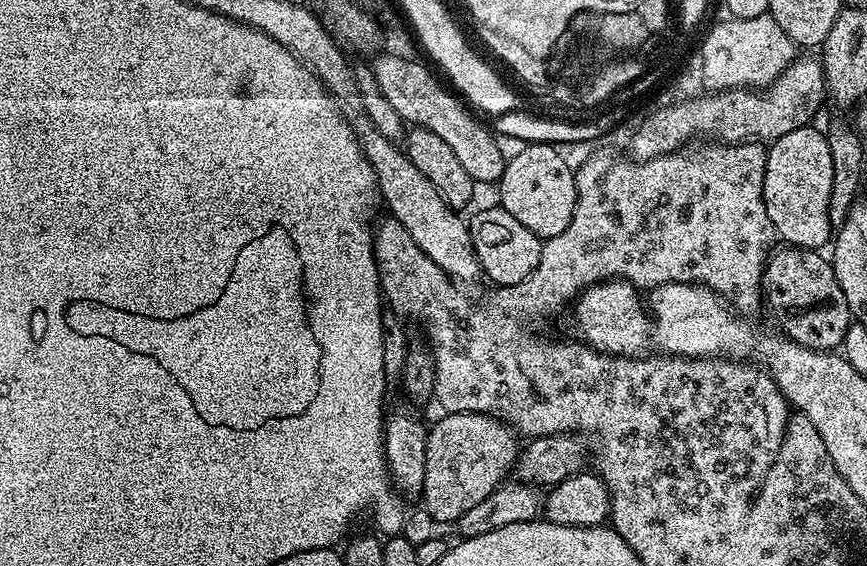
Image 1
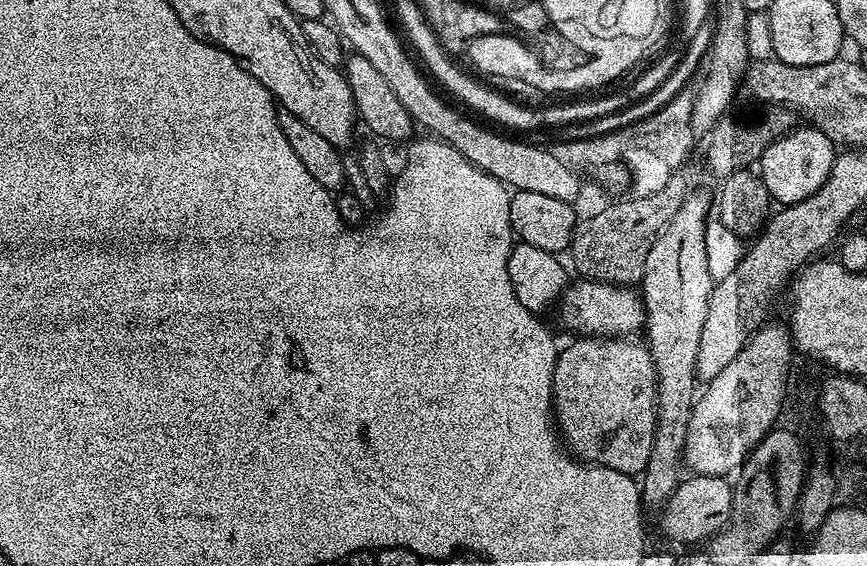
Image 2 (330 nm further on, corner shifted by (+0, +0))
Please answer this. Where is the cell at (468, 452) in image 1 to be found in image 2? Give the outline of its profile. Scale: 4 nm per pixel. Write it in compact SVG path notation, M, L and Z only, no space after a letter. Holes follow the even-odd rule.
M586 336L576 338L573 344L568 344L556 353L556 365L552 375L552 411L554 423L566 445L567 451L575 459L585 461L589 464L601 464L610 470L618 470L622 474L635 477L643 473L646 462L650 458L650 450L654 446L654 434L656 433L656 371L652 356L648 353L647 343L636 341L636 338L601 338L599 336Z

